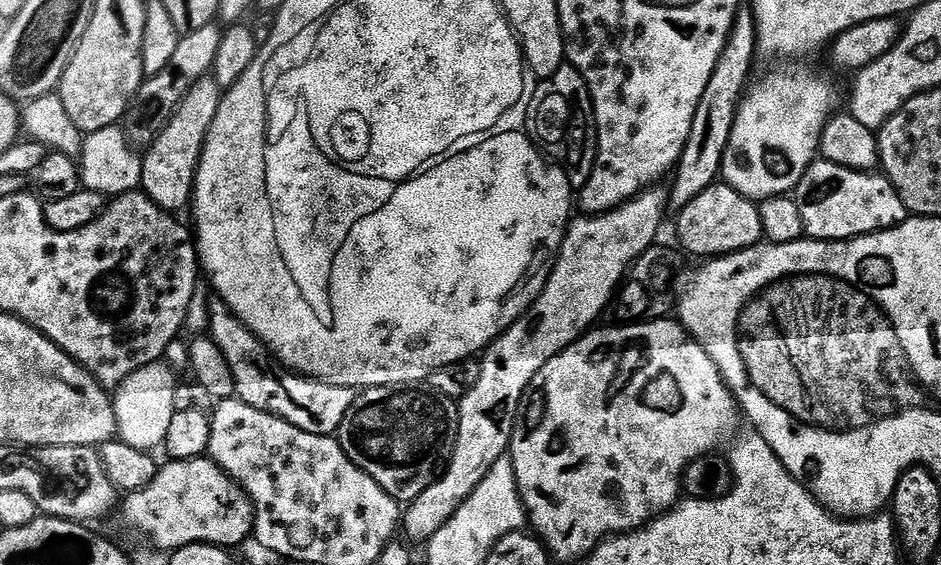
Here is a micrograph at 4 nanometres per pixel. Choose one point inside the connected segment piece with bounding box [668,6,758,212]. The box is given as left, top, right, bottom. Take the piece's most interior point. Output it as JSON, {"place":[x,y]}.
{"place":[699,167]}

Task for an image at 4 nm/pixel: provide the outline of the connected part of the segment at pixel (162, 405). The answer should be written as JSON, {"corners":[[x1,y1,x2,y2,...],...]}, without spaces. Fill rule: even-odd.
{"corners":[[157,362,134,370,130,378,120,383,120,387,115,389,112,400,119,439,143,452,153,450,152,448,159,449,163,445,166,430,170,430,170,422,178,411,176,380,178,380,177,373,167,364]]}

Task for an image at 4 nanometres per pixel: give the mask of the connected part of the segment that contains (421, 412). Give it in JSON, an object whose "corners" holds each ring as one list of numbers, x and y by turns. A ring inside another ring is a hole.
{"corners":[[395,384,363,389,346,410,338,433,350,462,370,474,397,502,411,502,436,479,442,464,440,451,445,451,450,436,450,416,444,413,445,405,435,395,423,396,416,391,420,390]]}

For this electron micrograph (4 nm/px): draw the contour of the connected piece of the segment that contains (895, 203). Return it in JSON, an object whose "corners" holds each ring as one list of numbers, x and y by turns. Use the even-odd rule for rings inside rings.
{"corners":[[823,158,813,160,794,189,794,199,798,214,802,214,805,233,814,240,852,240,855,236,869,236,871,232,895,228,909,219,908,208,887,176,872,175,876,174,843,168]]}

